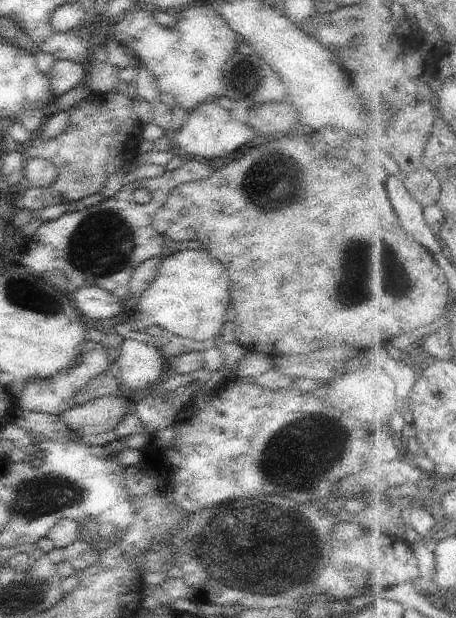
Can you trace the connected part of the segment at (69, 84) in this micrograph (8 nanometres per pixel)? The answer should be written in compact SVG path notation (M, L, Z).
M56 59L54 66L46 74L51 81L53 94L56 98L88 81L86 65L67 59Z

